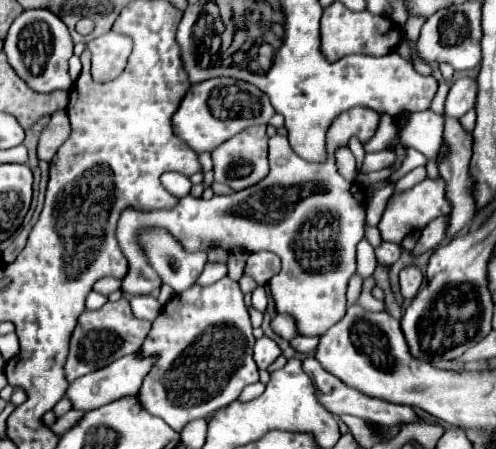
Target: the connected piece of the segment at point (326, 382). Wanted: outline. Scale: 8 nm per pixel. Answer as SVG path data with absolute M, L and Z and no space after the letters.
M305 358L303 360L303 370L309 374L309 378L313 380L315 384L315 394L317 394L317 400L327 408L331 410L333 414L337 416L343 416L343 414L351 414L351 416L359 416L363 420L371 420L371 422L377 422L381 426L397 426L397 424L411 424L411 422L417 422L419 416L417 412L411 408L411 406L403 406L403 404L393 404L393 402L385 402L381 398L373 398L373 396L367 396L351 386L347 386L345 382L341 382L337 376L329 374L315 358Z

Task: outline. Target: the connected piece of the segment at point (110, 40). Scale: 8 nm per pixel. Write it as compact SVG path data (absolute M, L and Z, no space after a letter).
M107 32L87 44L93 54L91 74L121 74L127 66L127 58L131 54L133 42L125 34Z

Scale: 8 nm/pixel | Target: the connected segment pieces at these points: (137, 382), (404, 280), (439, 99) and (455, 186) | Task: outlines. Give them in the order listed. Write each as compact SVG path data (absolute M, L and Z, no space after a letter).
M131 354L131 356L123 356L121 360L115 360L113 364L93 372L93 374L87 374L87 376L81 376L77 378L69 388L67 388L67 398L71 402L71 406L75 410L81 410L81 412L89 412L89 410L95 410L95 408L101 408L109 402L115 402L123 396L135 396L137 390L141 388L141 382L145 378L145 374L149 372L149 366L153 362L149 360L141 360L137 354Z
M407 266L407 268L403 268L399 278L401 278L401 294L403 294L403 298L413 300L417 296L417 292L419 292L419 286L421 286L421 280L423 280L419 268Z
M439 83L439 89L433 98L433 104L431 104L431 110L433 110L433 112L443 112L443 105L449 90L449 85L446 83Z
M447 118L445 120L445 132L443 132L443 138L449 142L449 156L439 162L439 172L441 172L441 178L445 178L445 184L447 184L447 192L445 196L449 198L451 202L451 212L449 212L449 234L447 234L447 240L451 240L453 236L457 236L459 232L463 232L471 218L473 218L473 208L475 208L475 202L471 198L471 192L469 192L469 186L471 186L471 178L469 178L469 160L471 160L471 146L473 146L473 136L467 134L459 120L457 118Z

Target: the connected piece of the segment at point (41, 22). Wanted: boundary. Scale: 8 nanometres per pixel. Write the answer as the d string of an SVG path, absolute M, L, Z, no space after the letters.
M29 10L13 20L5 46L11 68L37 92L69 90L73 80L69 78L69 58L73 56L73 40L67 26L47 10Z

